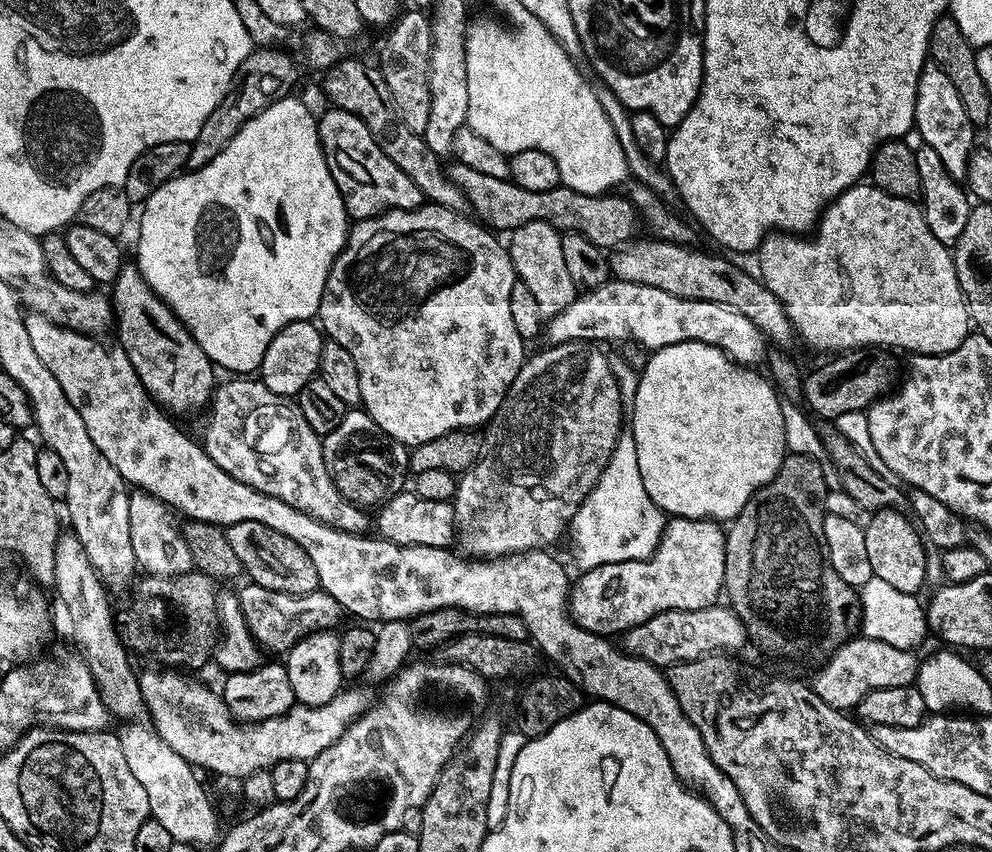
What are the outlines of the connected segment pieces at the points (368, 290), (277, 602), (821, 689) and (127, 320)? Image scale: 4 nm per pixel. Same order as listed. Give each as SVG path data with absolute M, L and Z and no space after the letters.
M425 202L418 208L394 208L380 216L355 221L348 229L344 249L330 266L326 286L322 290L318 324L323 335L342 346L342 350L346 350L350 358L354 358L354 366L358 366L358 386L362 386L362 394L358 400L359 403L364 403L361 404L363 411L367 412L369 420L373 420L382 431L390 434L390 438L394 438L402 446L430 442L451 432L476 430L479 424L486 423L491 416L495 417L504 405L506 394L526 359L526 341L518 334L518 330L514 330L514 321L510 318L510 290L514 290L518 277L516 267L508 256L507 247L503 243L499 244L487 227L481 226L475 219L472 221L459 216L455 210L452 206L444 207Z
M245 583L244 589L239 589L240 609L242 618L246 618L246 626L261 649L272 652L287 653L304 636L312 632L331 629L332 624L340 620L342 604L325 590L317 590L305 596L286 594L278 590L266 590L266 586Z
M853 638L833 652L827 663L821 667L825 668L820 672L820 684L816 688L818 698L822 698L822 702L826 702L826 706L831 708L852 710L868 692L876 688L911 685L918 671L918 660L912 656L915 655L911 651L877 640Z
M159 298L151 299L115 301L114 332L120 335L119 347L126 358L130 358L145 392L165 413L203 409L218 384L212 359L198 346L188 327L173 314L170 305Z

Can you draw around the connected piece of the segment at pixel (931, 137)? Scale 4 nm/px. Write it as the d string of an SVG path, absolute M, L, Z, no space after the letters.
M926 62L919 74L913 123L915 131L917 134L919 132L922 138L920 140L932 148L945 162L966 161L976 146L976 141L974 141L976 126L967 117L954 82L947 78L940 67L931 62Z

